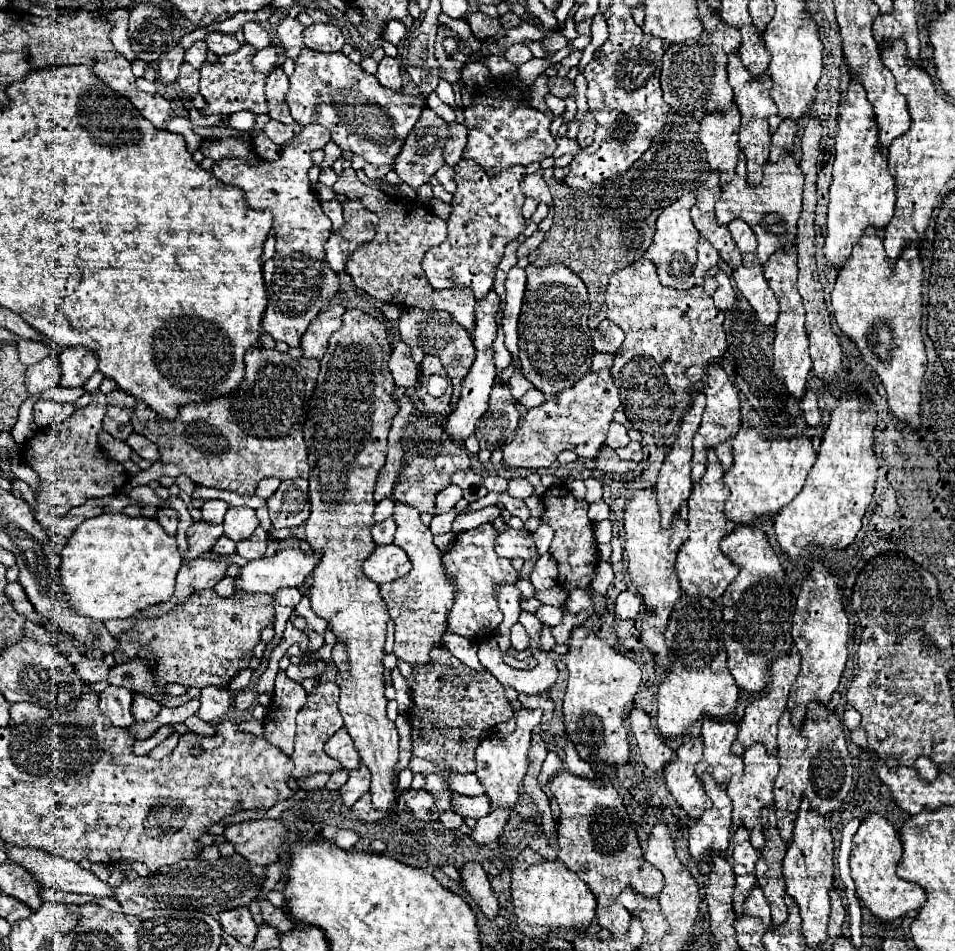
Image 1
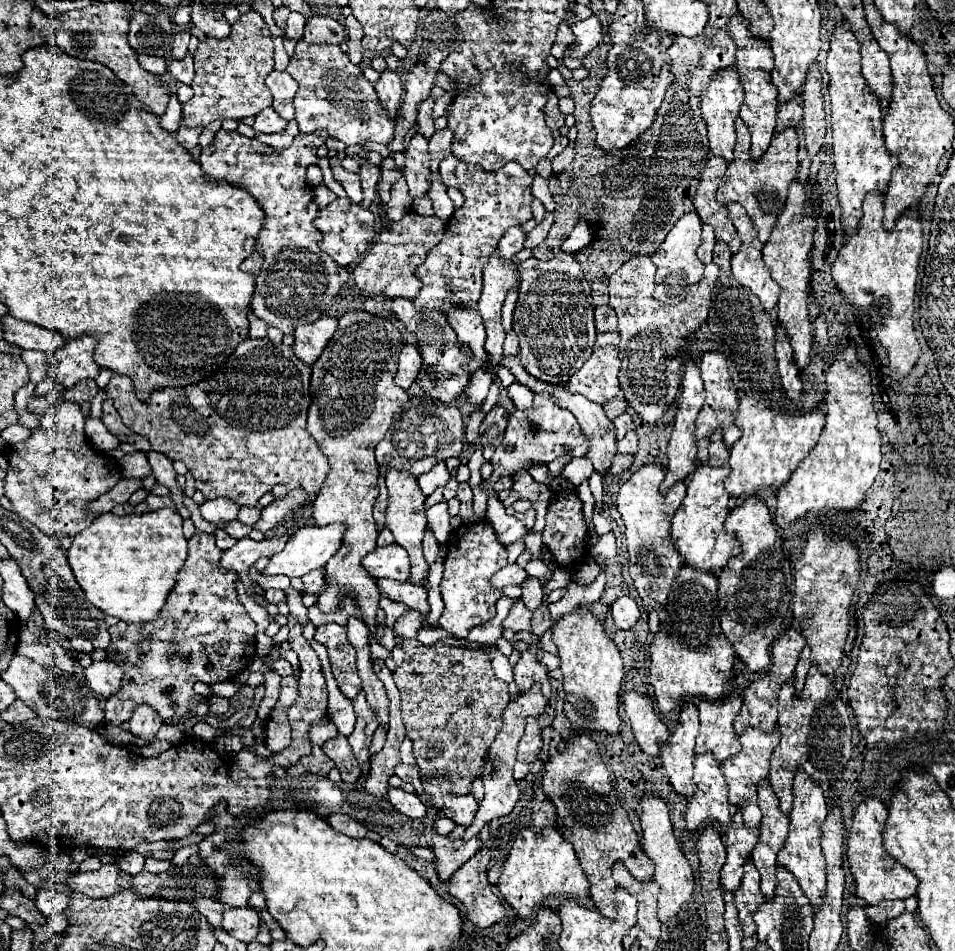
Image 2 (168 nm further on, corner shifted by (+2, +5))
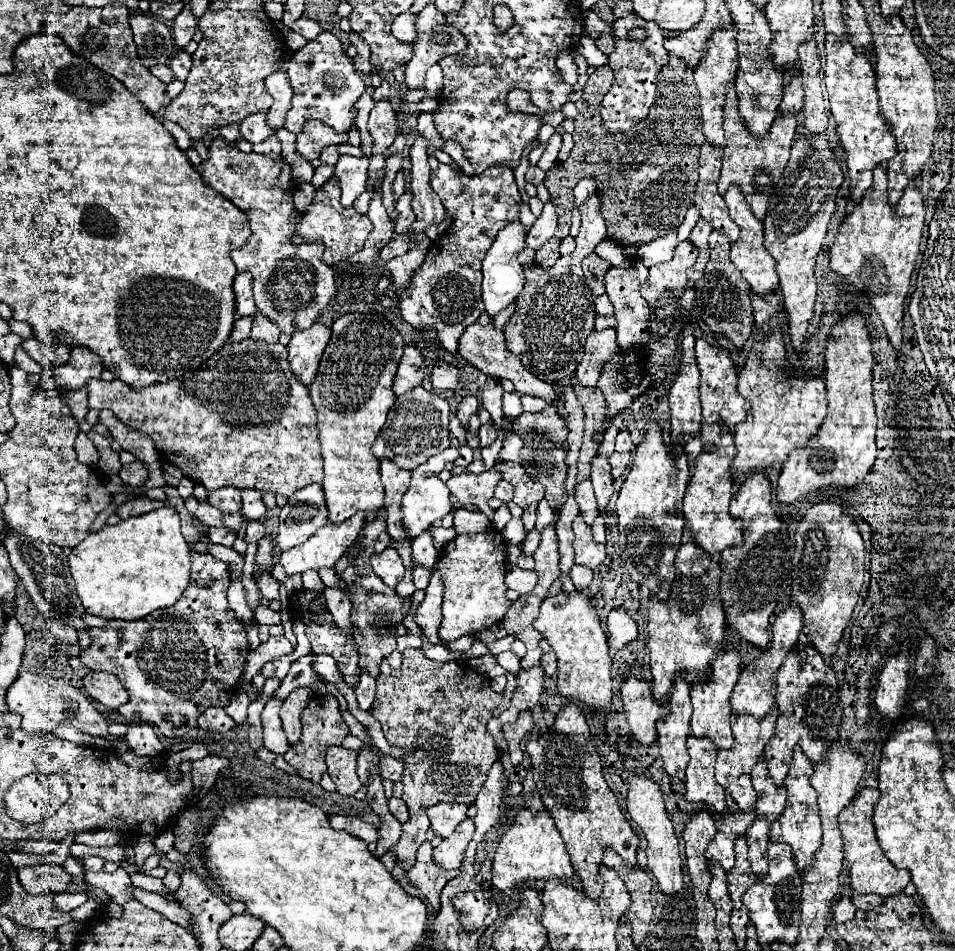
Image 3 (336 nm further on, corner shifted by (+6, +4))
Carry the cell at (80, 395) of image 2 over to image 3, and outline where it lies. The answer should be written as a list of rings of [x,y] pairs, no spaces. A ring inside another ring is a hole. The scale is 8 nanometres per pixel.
[[[244,339],[240,343],[226,343],[218,353],[214,353],[208,361],[204,361],[202,367],[194,369],[186,379],[172,379],[166,383],[156,383],[150,387],[142,387],[134,391],[126,383],[114,379],[114,381],[104,381],[104,379],[92,379],[88,381],[88,405],[90,409],[110,409],[114,415],[128,427],[138,429],[146,433],[154,443],[156,449],[162,453],[162,459],[176,465],[186,477],[190,477],[196,483],[202,483],[208,491],[232,485],[236,489],[258,489],[260,493],[280,493],[284,497],[290,497],[294,491],[310,485],[310,483],[320,483],[322,481],[322,451],[320,451],[320,435],[316,427],[316,409],[310,401],[308,389],[292,375],[288,359],[286,359],[286,347],[280,343],[266,343],[266,341],[254,341],[254,339]]]

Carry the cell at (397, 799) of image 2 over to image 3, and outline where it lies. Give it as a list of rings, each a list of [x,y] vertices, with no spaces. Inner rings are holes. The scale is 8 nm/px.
[[[390,797],[390,799],[388,799],[388,809],[390,809],[390,813],[392,813],[400,823],[406,823],[406,821],[408,821],[408,809],[406,809],[406,805],[404,805],[402,799]]]

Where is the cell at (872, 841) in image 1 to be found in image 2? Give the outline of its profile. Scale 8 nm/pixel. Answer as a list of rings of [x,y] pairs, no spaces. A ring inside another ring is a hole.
[[[878,798],[864,800],[854,812],[852,826],[848,830],[848,840],[846,840],[846,856],[850,862],[852,876],[856,880],[856,892],[870,906],[882,900],[906,900],[914,896],[918,890],[918,878],[908,868],[892,860],[892,856],[882,846],[886,818],[888,818],[886,806]]]

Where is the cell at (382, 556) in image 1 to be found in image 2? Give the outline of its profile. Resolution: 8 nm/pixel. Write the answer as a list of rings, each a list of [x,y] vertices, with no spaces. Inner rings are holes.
[[[398,544],[376,548],[362,560],[362,566],[374,578],[392,578],[406,582],[410,576],[408,552],[404,552],[404,548],[400,548]]]

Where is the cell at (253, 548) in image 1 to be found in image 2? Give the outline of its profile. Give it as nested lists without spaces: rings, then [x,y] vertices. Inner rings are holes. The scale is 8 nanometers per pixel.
[[[234,520],[234,522],[230,522],[226,528],[224,528],[232,538],[236,538],[236,540],[240,540],[240,538],[244,538],[244,536],[248,536],[250,534],[250,526],[244,526],[244,524],[240,524],[238,520]]]

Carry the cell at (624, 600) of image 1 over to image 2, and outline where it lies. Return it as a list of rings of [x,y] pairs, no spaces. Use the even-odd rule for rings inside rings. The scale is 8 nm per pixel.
[[[620,596],[614,604],[612,604],[612,618],[614,618],[614,624],[622,630],[628,630],[636,624],[640,616],[640,608],[636,604],[636,600],[632,596]]]

